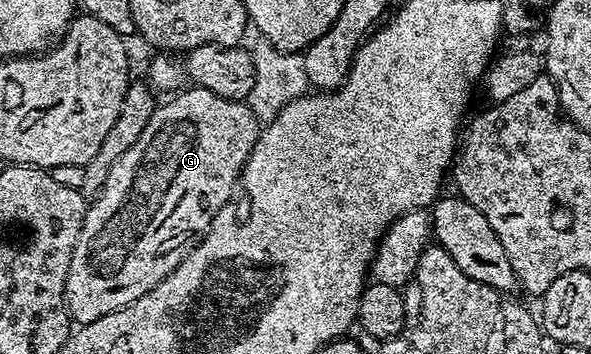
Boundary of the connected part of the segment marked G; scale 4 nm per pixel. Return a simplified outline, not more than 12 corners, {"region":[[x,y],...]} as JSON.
{"region":[[165,101],[85,208],[77,326],[142,299],[233,200],[261,122]]}

